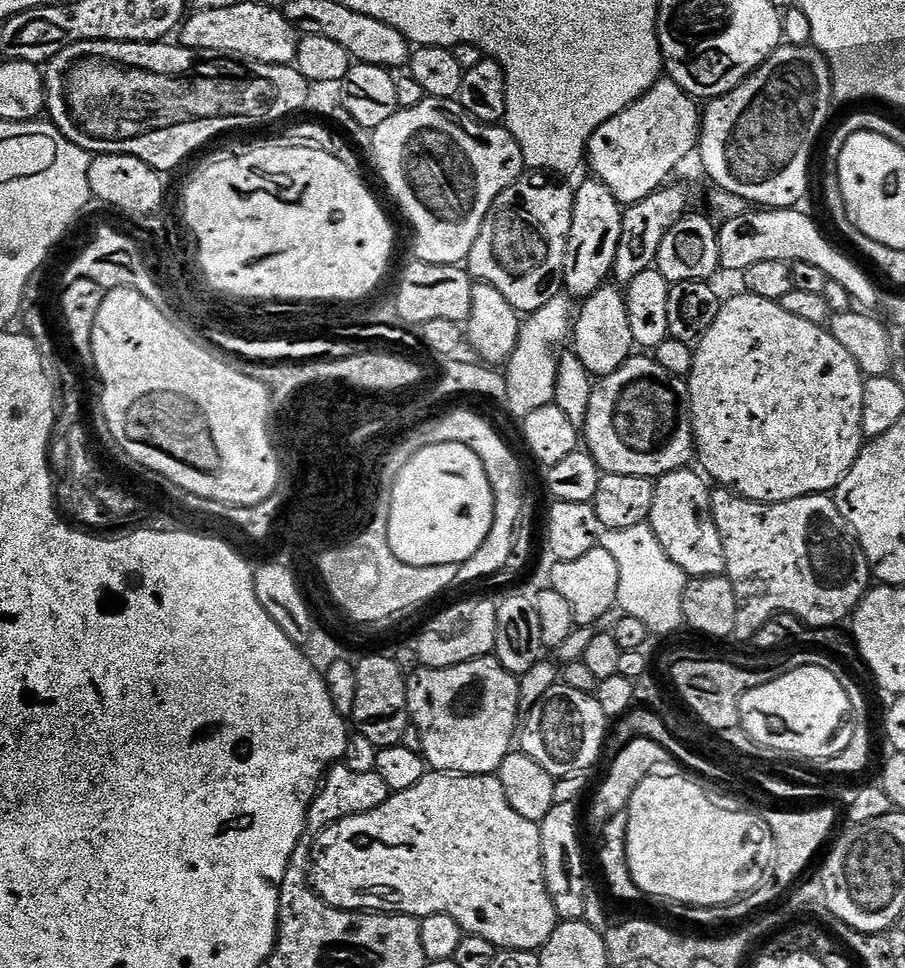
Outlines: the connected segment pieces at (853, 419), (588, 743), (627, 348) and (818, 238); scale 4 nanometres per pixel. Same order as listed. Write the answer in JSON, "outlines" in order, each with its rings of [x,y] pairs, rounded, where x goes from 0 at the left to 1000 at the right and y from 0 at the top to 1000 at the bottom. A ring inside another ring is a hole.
{"outlines":[[[[817,304],[810,310],[801,309],[796,316],[793,329],[779,341],[777,347],[768,352],[765,365],[765,381],[761,382],[758,396],[760,399],[760,425],[765,431],[765,452],[767,456],[767,471],[776,485],[777,491],[783,497],[792,496],[794,503],[803,504],[806,508],[813,509],[822,517],[830,517],[833,521],[859,521],[887,512],[904,512],[918,509],[928,501],[928,496],[944,481],[951,463],[957,458],[952,444],[952,407],[957,392],[950,383],[948,374],[939,370],[930,357],[919,347],[914,338],[891,333],[864,320],[864,316],[856,310],[838,308],[825,304]]],[[[617,705],[578,741],[572,773],[613,804],[649,799],[650,793],[657,791],[659,784],[664,784],[673,751],[674,742],[665,738],[657,718],[630,713],[630,709]]],[[[666,295],[654,306],[644,311],[641,323],[635,323],[634,338],[630,343],[630,351],[633,351],[636,369],[648,378],[648,382],[656,390],[666,390],[678,386],[683,378],[694,373],[699,367],[701,356],[696,345],[696,329],[690,311],[691,303],[681,295]]],[[[883,214],[851,215],[830,217],[818,225],[806,222],[801,226],[801,231],[794,232],[791,241],[796,277],[799,280],[820,283],[825,277],[834,275],[838,271],[860,271],[861,269],[869,269],[874,274],[904,275],[904,279],[908,279],[908,283],[913,283],[916,289],[926,291],[926,294],[938,303],[940,309],[951,319],[964,320],[968,313],[969,317],[973,313],[975,306],[968,303],[962,287],[935,261],[927,260],[906,241],[905,233],[891,220],[884,218]]]]}

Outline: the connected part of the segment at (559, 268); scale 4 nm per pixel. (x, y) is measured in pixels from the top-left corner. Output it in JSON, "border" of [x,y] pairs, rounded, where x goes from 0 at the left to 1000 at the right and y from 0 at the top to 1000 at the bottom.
{"border":[[[580,180],[571,184],[562,194],[555,196],[550,205],[541,213],[537,225],[533,229],[533,238],[528,238],[528,246],[519,254],[515,270],[515,280],[523,290],[540,293],[568,316],[576,324],[594,321],[608,308],[608,301],[601,292],[610,284],[622,282],[625,250],[630,242],[630,229],[634,217],[634,198],[623,190],[613,190],[613,185],[601,180]]]}

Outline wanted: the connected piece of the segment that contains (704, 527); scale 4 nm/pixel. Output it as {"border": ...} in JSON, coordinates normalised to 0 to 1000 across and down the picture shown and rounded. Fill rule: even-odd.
{"border":[[[764,482],[751,483],[724,497],[723,523],[718,523],[715,540],[719,541],[731,568],[761,597],[799,595],[800,569],[793,543],[787,534],[787,515],[779,493]]]}

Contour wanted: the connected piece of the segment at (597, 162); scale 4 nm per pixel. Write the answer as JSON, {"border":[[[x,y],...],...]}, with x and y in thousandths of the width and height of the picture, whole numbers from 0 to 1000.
{"border":[[[730,81],[714,96],[709,97],[692,114],[678,118],[650,144],[648,154],[648,169],[654,173],[653,181],[664,186],[674,200],[687,213],[704,211],[706,207],[713,207],[718,200],[723,200],[729,194],[735,193],[738,181],[759,163],[768,158],[773,143],[775,113],[769,113],[770,104],[756,95],[744,83]]]}

